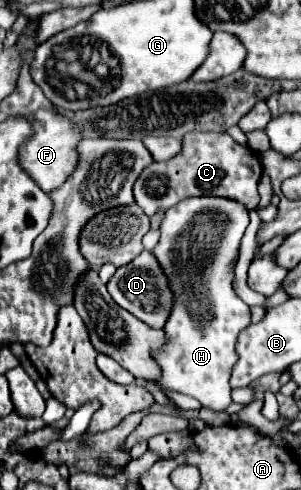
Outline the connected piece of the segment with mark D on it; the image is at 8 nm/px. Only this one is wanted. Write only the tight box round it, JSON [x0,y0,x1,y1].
[108,252,172,328]

